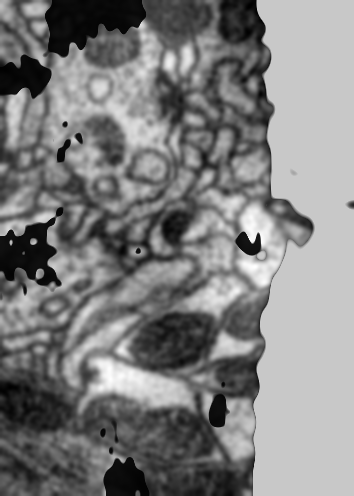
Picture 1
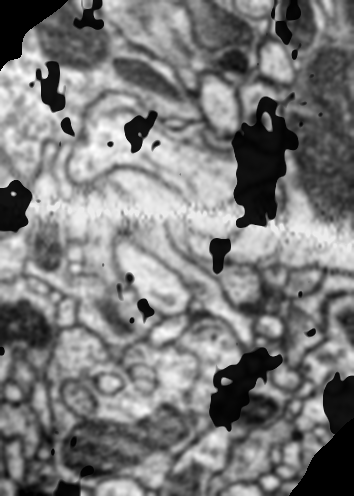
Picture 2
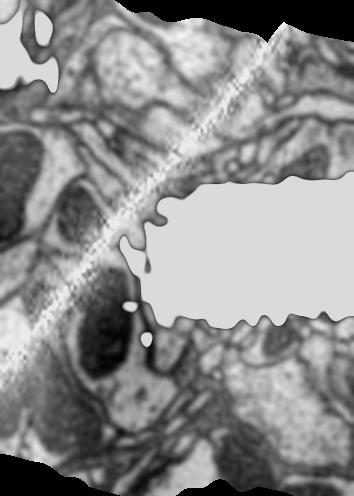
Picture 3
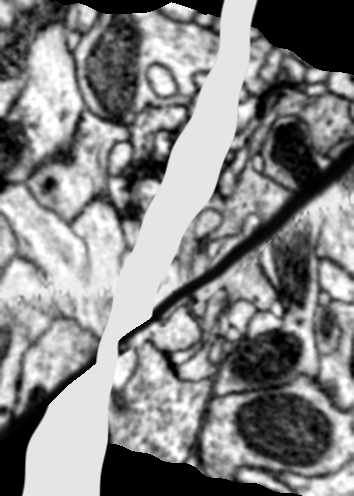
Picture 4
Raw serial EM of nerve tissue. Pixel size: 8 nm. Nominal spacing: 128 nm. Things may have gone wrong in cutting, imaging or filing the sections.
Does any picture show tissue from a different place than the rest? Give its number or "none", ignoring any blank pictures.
none

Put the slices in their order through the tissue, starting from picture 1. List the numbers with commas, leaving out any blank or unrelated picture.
1, 3, 2, 4

